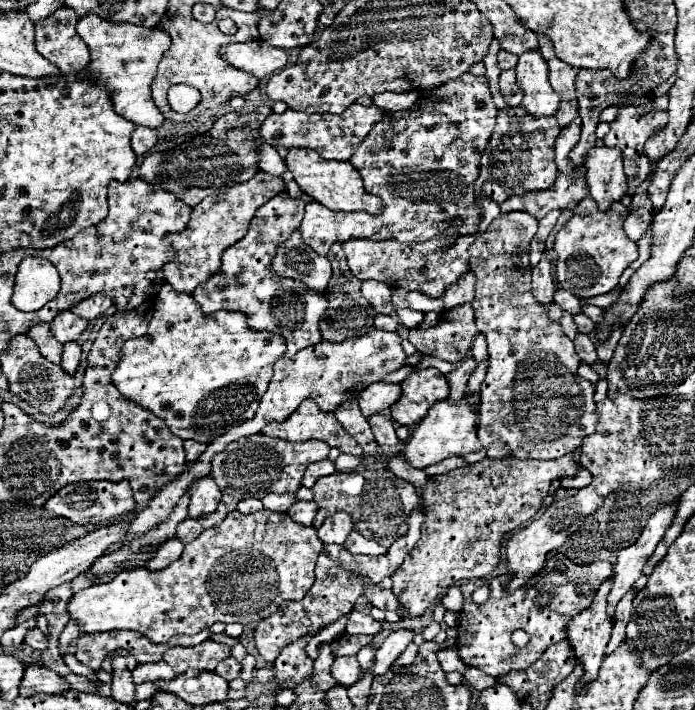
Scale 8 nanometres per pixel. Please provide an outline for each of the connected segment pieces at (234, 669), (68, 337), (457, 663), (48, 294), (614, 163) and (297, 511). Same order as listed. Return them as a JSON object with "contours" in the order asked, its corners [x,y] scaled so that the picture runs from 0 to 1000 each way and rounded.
{"contours":[[[[327,927],[327,930],[321,930],[315,938],[312,938],[312,944],[309,944],[315,952],[321,952],[324,958],[335,958],[335,955],[341,955],[344,952],[344,946],[347,946],[347,935],[338,930],[338,927]]],[[[94,437],[94,439],[82,442],[82,448],[76,451],[73,468],[76,468],[76,473],[79,473],[88,485],[94,485],[94,482],[111,482],[114,470],[125,462],[125,456],[128,456],[128,454],[111,448],[105,439]]],[[[655,910],[635,915],[635,918],[632,918],[632,932],[635,932],[635,938],[637,938],[640,946],[660,946],[660,949],[666,949],[666,946],[672,944],[672,938],[669,938],[669,935],[663,932],[663,927],[658,924]]],[[[59,362],[36,363],[22,389],[16,428],[30,439],[50,439],[85,414],[85,383]]],[[[850,208],[842,220],[842,248],[850,265],[850,279],[862,287],[865,296],[876,296],[882,285],[891,285],[902,273],[902,251],[896,242],[896,217],[888,208]]],[[[430,704],[430,707],[424,707],[424,710],[413,718],[413,724],[416,724],[424,735],[433,735],[433,738],[439,738],[439,741],[447,741],[447,735],[450,735],[450,730],[453,730],[453,724],[456,724],[456,710],[453,710],[450,704]]]]}

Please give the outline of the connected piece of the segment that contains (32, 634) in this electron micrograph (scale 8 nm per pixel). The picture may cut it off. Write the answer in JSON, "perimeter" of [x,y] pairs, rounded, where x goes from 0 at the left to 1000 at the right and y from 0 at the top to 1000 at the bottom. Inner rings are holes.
{"perimeter":[[[45,885],[39,893],[36,893],[36,907],[50,913],[50,915],[65,915],[68,913],[68,899],[65,893],[56,887],[56,885]]]}

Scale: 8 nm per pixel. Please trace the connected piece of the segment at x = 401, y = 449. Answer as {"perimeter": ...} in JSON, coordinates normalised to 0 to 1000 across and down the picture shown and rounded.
{"perimeter":[[[666,561],[660,569],[649,569],[646,563],[629,566],[620,572],[614,586],[597,600],[591,620],[571,625],[568,639],[580,642],[594,659],[614,659],[620,654],[629,654],[646,642],[669,642],[675,637],[692,634],[692,623],[686,620],[686,603],[683,603],[686,580],[678,577],[675,561]]]}

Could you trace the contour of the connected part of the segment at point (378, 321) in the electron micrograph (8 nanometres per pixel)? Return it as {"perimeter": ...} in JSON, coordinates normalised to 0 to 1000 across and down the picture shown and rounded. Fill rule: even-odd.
{"perimeter":[[[542,442],[540,445],[540,462],[548,462],[548,465],[571,465],[574,462],[574,454],[568,445],[548,445]]]}

